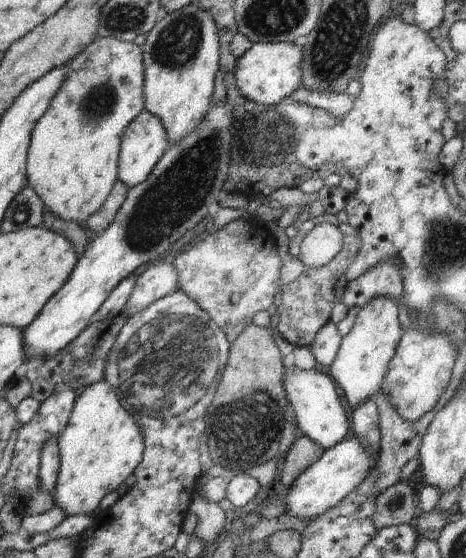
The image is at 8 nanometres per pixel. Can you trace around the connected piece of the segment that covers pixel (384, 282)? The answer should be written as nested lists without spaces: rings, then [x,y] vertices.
[[[394,259],[379,263],[376,267],[369,269],[364,275],[349,281],[342,298],[345,308],[347,308],[347,316],[336,324],[339,334],[344,337],[353,328],[357,314],[371,299],[386,297],[398,302],[403,292],[402,276]]]

